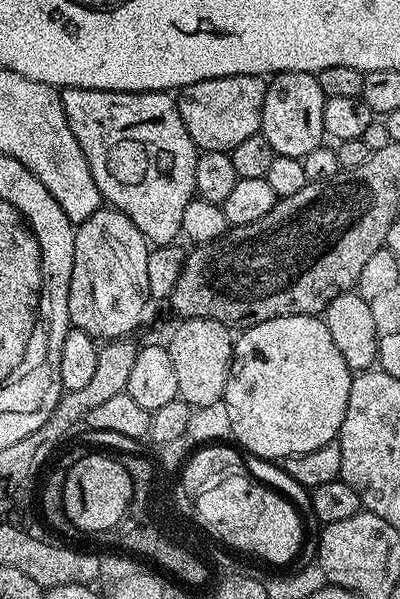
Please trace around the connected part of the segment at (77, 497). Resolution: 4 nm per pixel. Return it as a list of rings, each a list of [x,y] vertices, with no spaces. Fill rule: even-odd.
[[[92,452],[72,464],[72,469],[64,472],[64,510],[63,515],[80,532],[108,532],[117,527],[128,514],[128,505],[132,500],[130,474],[126,472],[115,455],[103,456]]]

